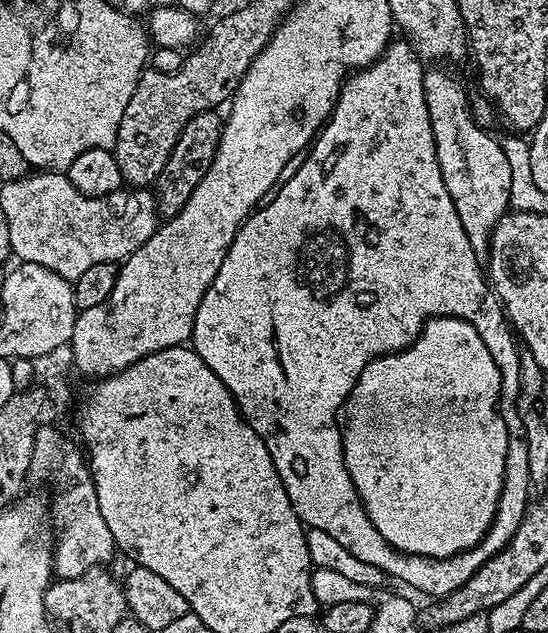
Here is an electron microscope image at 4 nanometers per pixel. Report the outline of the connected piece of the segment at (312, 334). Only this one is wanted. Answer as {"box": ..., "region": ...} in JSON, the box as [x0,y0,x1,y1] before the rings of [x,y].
{"box":[191,41,520,599],"region":[[[392,41],[377,61],[362,70],[354,71],[344,81],[339,98],[335,101],[335,111],[306,151],[301,168],[297,168],[297,172],[287,174],[282,185],[274,191],[273,197],[264,201],[235,234],[233,244],[227,247],[225,260],[221,260],[221,268],[217,268],[217,276],[213,276],[213,284],[209,284],[209,288],[203,293],[191,338],[193,349],[201,356],[201,360],[205,360],[208,368],[223,381],[227,391],[235,397],[235,405],[239,407],[243,419],[263,436],[263,443],[269,448],[269,456],[277,468],[277,476],[281,476],[281,484],[285,484],[289,504],[293,504],[293,512],[297,512],[304,527],[321,528],[321,532],[329,532],[329,536],[349,548],[349,552],[353,552],[357,560],[365,560],[365,564],[381,568],[388,579],[396,578],[415,590],[435,590],[434,597],[441,599],[449,595],[451,584],[461,584],[461,580],[469,581],[472,578],[474,573],[471,566],[480,564],[479,558],[471,550],[454,554],[451,558],[402,554],[383,539],[381,532],[377,532],[365,512],[357,488],[347,471],[347,465],[343,463],[343,436],[337,425],[337,411],[344,405],[347,393],[353,388],[357,376],[361,376],[365,364],[369,364],[381,354],[404,350],[415,341],[431,318],[460,318],[473,324],[473,328],[477,328],[477,336],[485,340],[485,348],[489,348],[489,356],[493,356],[498,369],[501,369],[501,362],[496,361],[503,360],[505,354],[519,356],[520,347],[515,345],[517,338],[511,323],[507,321],[503,304],[492,290],[481,259],[473,252],[473,244],[469,244],[469,236],[465,236],[465,228],[461,228],[461,216],[457,216],[457,208],[453,208],[453,200],[445,188],[445,180],[437,164],[433,124],[429,120],[429,108],[425,104],[425,66],[414,45],[410,41],[402,41]]]}

